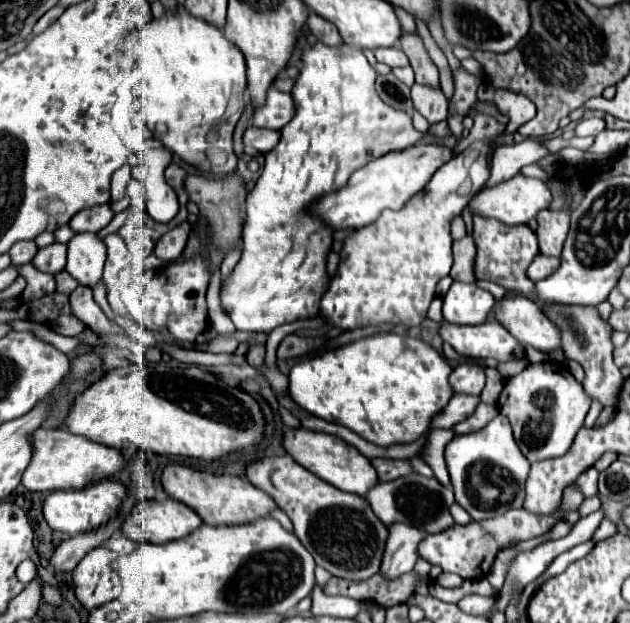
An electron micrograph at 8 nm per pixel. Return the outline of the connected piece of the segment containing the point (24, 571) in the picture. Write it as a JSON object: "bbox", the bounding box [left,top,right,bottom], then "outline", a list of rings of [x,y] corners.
{"bbox":[17,558,37,584],"outline":[[[29,558],[23,560],[23,562],[17,566],[17,578],[19,578],[23,584],[31,582],[31,580],[35,578],[35,574],[37,574],[37,568],[35,568],[35,564],[33,564]]]}

